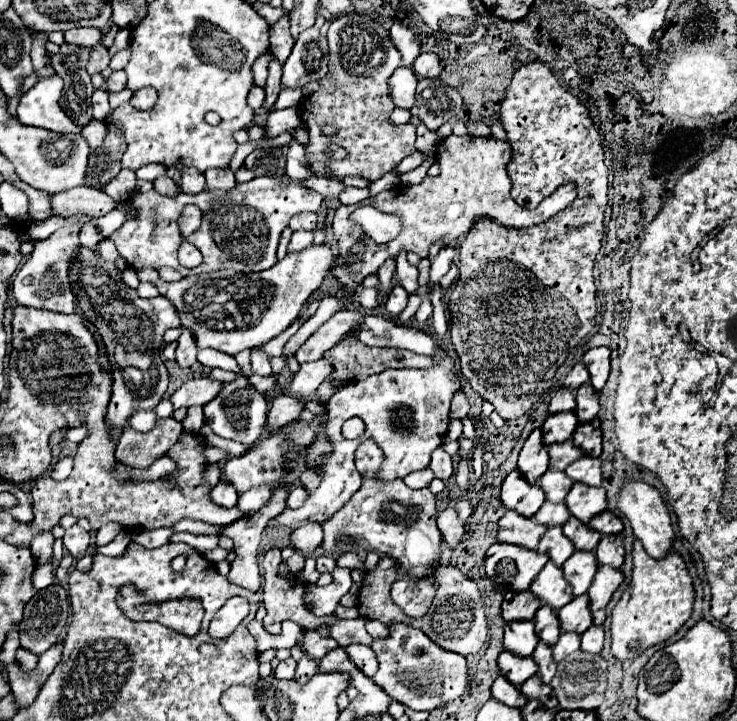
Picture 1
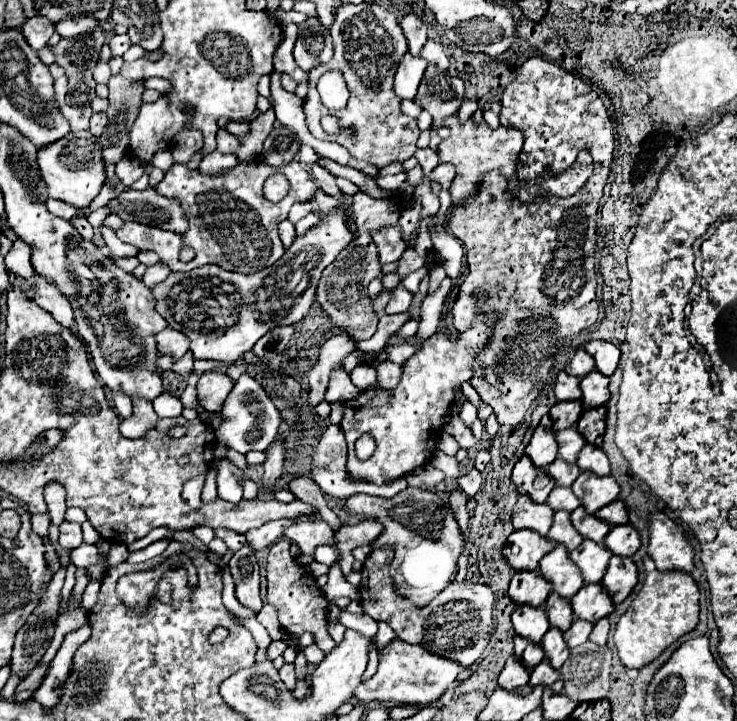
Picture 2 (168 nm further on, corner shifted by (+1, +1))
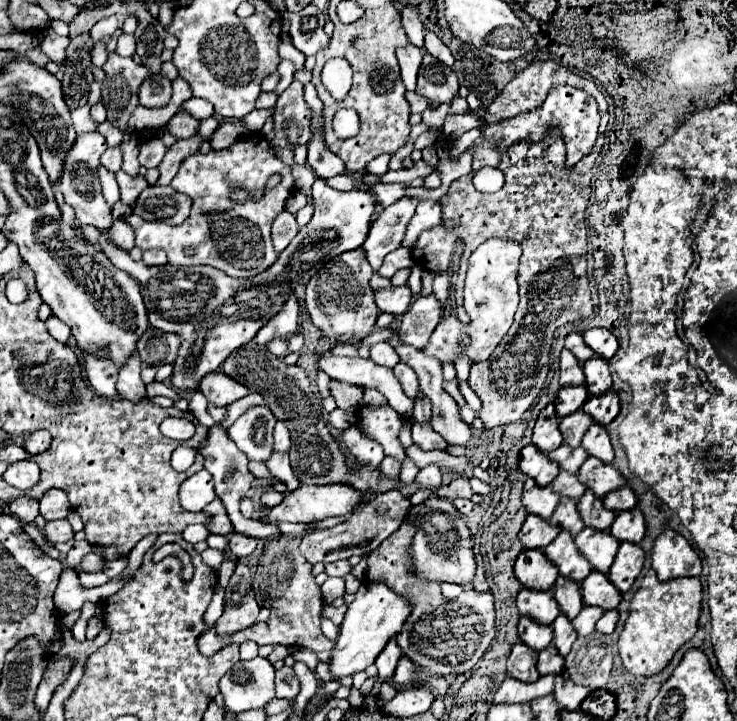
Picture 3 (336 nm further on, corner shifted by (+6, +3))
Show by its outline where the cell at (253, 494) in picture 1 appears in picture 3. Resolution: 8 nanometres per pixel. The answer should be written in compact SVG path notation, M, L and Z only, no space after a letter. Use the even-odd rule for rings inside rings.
M277 422L273 432L273 452L289 452L291 448L291 436L283 422Z

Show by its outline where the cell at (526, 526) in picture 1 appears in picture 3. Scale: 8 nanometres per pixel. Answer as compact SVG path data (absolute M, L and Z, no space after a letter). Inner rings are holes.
M527 478L523 486L521 502L529 514L537 514L543 520L549 520L555 506L559 504L559 496L555 496L555 492L549 486L537 488L537 484L533 484L533 480Z

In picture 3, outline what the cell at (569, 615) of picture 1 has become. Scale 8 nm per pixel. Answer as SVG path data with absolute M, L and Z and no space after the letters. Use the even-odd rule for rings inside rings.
M591 572L581 582L581 596L585 606L597 606L601 610L613 610L621 602L621 592L601 572Z

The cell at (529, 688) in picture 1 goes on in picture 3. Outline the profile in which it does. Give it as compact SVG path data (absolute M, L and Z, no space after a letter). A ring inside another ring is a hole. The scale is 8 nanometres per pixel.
M547 646L537 660L537 670L541 676L545 674L561 674L563 672L563 658L557 656L557 650L553 646Z

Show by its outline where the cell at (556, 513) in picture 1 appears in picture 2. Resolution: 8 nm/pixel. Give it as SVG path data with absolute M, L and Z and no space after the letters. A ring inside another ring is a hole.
M556 486L556 488L550 492L546 504L548 504L552 510L568 510L568 512L572 512L572 510L576 510L582 502L578 502L578 498L574 496L572 488Z

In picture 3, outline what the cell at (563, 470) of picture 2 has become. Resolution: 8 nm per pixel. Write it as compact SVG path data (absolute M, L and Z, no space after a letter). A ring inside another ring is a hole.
M561 444L557 450L549 452L547 456L549 456L551 462L557 462L561 470L571 472L571 474L575 474L581 468L581 464L589 458L589 454L581 446L579 448L569 448L565 444Z

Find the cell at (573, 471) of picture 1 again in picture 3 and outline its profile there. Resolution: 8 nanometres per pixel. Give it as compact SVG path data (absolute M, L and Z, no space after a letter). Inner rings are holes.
M593 424L593 426L585 432L581 446L587 450L589 456L595 456L595 458L599 458L601 462L611 464L611 460L613 460L613 448L611 448L609 434L607 434L605 426Z

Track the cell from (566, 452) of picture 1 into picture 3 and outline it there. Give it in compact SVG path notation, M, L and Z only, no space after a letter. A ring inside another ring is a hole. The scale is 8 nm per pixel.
M581 410L561 418L559 430L563 434L563 444L569 444L571 448L577 448L581 444L583 434L587 432L587 428L591 424L593 424L593 420L589 416L585 416L585 412L581 412Z

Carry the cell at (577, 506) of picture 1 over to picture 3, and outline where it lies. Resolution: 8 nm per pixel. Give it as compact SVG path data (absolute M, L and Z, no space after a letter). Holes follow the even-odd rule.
M589 456L583 466L577 472L579 482L587 486L597 498L607 496L609 492L625 486L625 478L611 466L611 464L601 464L601 460Z

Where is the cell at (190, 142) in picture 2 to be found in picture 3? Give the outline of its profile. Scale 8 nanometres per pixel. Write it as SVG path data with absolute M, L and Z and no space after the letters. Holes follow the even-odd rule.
M177 112L169 122L167 122L167 132L173 134L177 140L187 140L197 136L197 128L199 128L199 120L191 118L185 112Z

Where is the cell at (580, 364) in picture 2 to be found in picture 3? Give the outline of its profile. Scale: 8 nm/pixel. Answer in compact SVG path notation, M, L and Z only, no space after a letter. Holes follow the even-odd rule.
M569 334L567 338L565 338L565 348L573 354L573 356L577 356L577 360L583 364L583 362L587 362L587 360L591 360L593 356L595 356L595 352L591 350L591 348L587 348L587 344L583 342L583 336L581 334Z

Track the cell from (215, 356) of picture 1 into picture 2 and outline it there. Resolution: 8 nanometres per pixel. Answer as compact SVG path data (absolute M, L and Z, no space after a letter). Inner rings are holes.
M242 374L240 380L236 380L232 394L228 396L222 408L222 416L224 416L224 422L216 430L216 438L224 440L232 450L240 454L246 454L252 450L266 452L268 444L276 438L278 426L280 426L280 412L272 404L272 400L266 396L262 386L250 374Z

